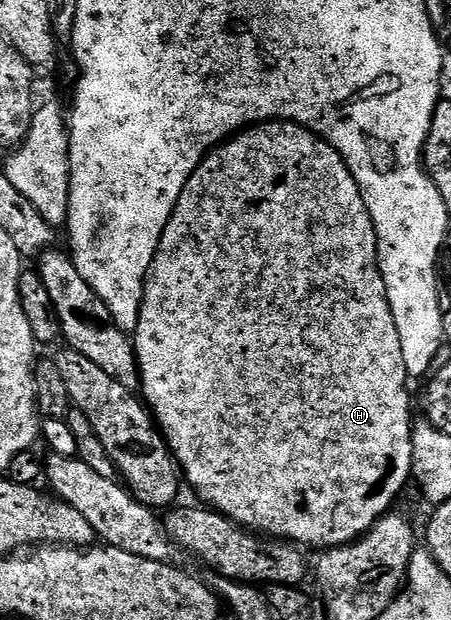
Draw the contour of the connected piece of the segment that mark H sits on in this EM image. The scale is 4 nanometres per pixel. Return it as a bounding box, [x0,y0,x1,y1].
[132,120,413,550]

